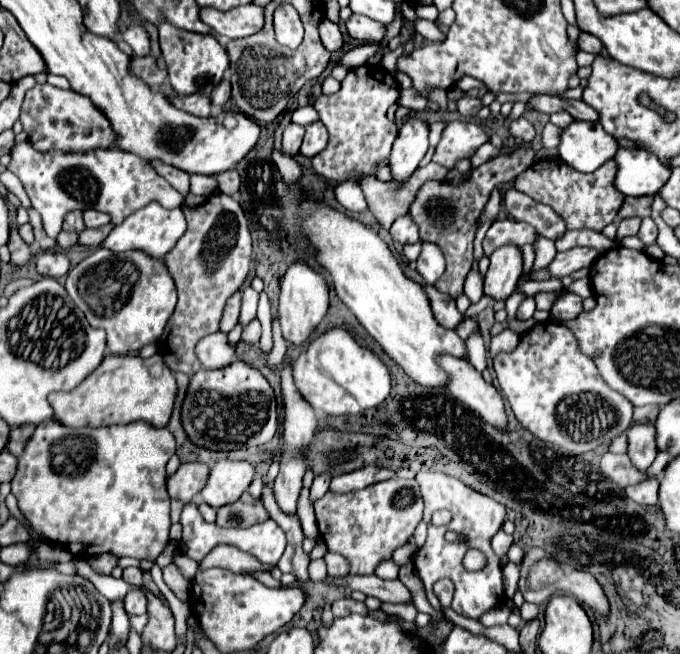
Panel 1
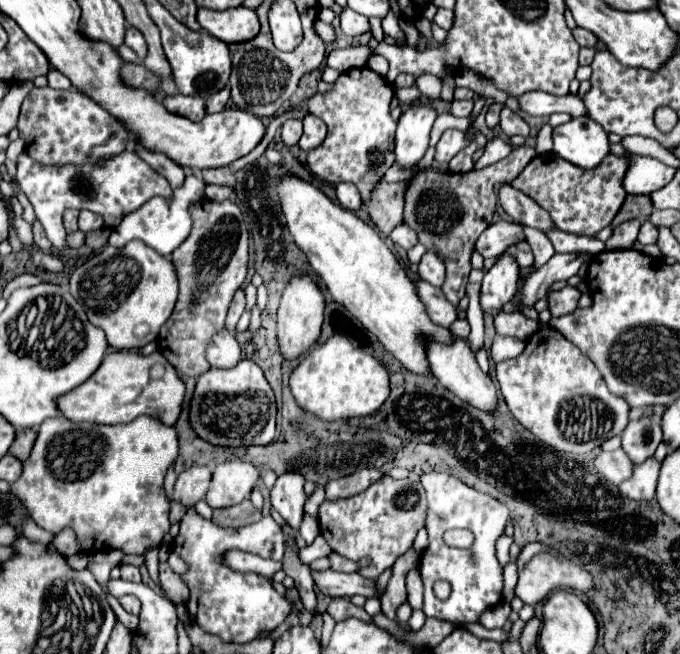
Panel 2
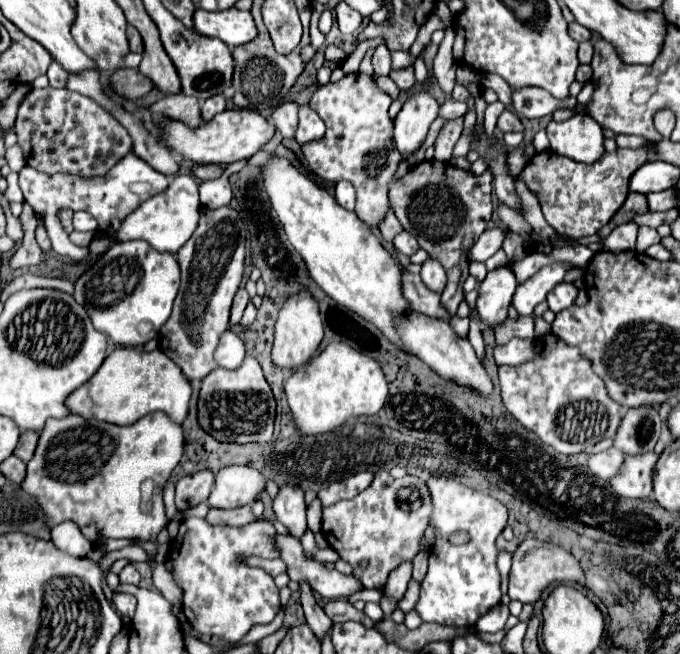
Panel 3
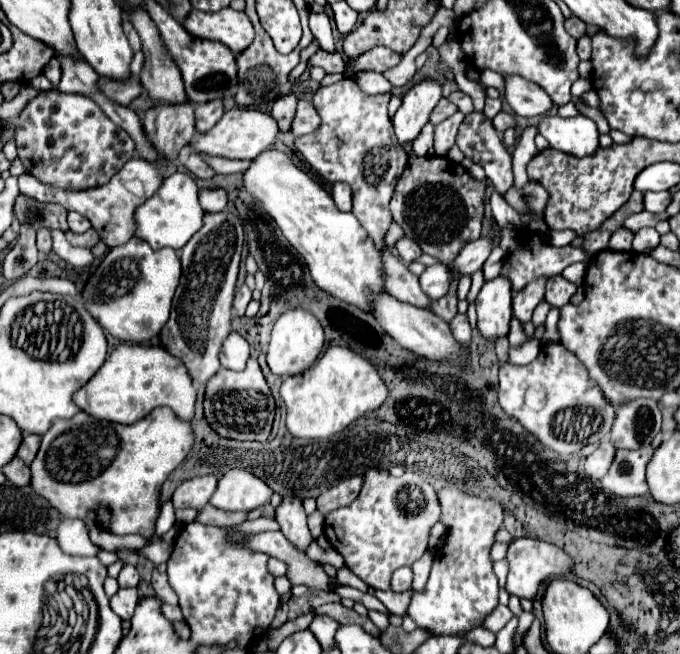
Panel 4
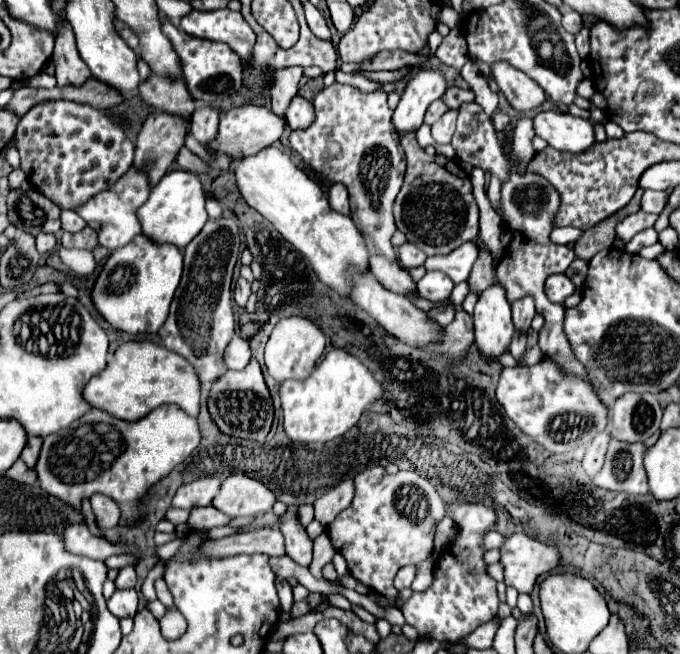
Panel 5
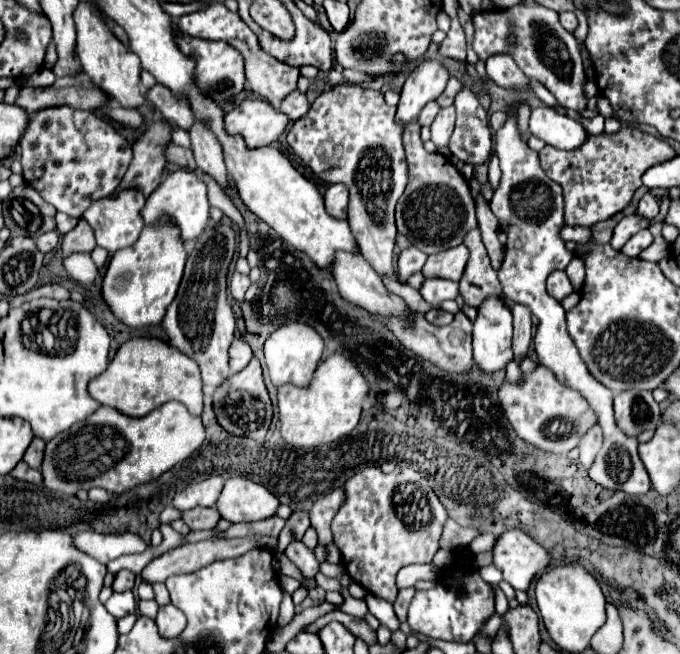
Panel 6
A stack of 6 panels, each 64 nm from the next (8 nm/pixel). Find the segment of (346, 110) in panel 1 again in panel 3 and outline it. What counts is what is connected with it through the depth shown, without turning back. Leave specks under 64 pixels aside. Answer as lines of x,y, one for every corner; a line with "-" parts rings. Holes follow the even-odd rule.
358,72
358,74
346,74
338,82
318,86
318,90
314,92
314,96
308,104
324,120
326,134
324,134
324,138
302,146
306,162
308,162
310,170
326,182
340,182
340,180
352,182
352,186
356,188
356,196
358,196
356,198
356,214
368,226
378,226
380,220
384,218
384,212
388,210
388,188
390,188
390,182
392,182
392,176
394,176
398,164
402,162
402,156
396,150
394,138
392,138
394,122
388,116
390,102
392,102
392,98
376,86
372,76

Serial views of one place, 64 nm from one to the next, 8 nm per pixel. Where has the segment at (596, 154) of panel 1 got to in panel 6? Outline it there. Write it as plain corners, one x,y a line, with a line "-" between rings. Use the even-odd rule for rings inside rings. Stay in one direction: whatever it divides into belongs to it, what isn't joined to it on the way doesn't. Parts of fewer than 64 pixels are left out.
548,106
532,110
530,132
560,150
576,150
588,140
588,132
582,122
568,118
566,114
560,114

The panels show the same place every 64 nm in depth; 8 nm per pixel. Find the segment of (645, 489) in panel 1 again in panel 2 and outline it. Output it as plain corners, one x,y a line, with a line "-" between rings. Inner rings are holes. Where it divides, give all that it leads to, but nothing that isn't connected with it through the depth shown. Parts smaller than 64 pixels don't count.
650,458
644,464
636,464
634,476
618,486
620,492
632,500
652,500
656,494
658,468
660,468
660,464
656,458

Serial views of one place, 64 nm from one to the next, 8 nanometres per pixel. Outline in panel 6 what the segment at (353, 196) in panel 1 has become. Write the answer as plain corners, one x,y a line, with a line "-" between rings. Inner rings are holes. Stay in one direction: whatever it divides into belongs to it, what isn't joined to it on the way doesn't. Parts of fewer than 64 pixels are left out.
332,184
324,196
326,210
336,218
346,218
348,212
348,190
344,184

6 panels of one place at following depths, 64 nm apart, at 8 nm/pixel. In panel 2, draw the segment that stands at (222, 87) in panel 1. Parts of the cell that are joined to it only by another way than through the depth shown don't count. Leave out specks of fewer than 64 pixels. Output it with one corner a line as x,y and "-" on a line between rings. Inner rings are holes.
226,86
226,88
222,88
216,94
212,94
206,100
206,112
222,112
224,106
226,106
226,102
228,102
228,98
230,98
230,88

